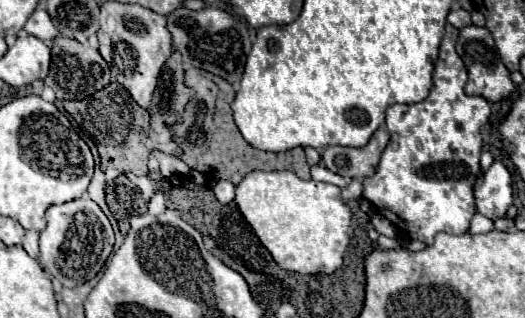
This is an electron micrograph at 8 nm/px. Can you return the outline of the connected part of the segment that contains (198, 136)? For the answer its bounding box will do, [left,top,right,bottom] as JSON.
[170,67,310,185]

